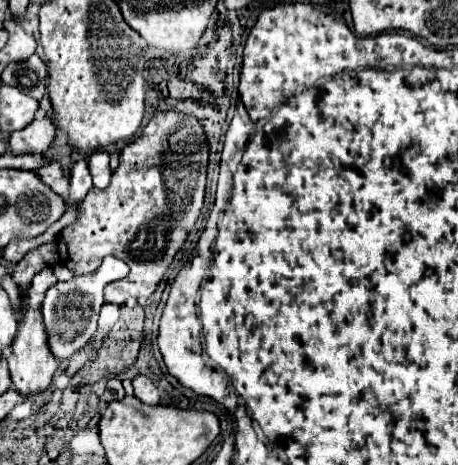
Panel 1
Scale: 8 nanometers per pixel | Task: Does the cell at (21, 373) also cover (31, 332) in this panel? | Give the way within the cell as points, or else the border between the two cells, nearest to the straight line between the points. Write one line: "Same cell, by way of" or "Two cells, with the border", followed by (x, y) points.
Same cell, by way of (33, 353)

